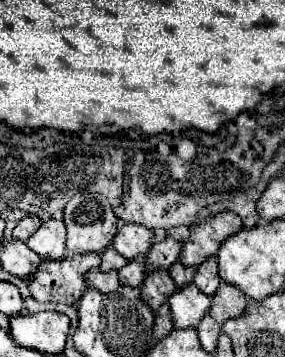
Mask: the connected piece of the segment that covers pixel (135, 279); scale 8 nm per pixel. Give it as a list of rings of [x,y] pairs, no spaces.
[[[144,256],[134,258],[132,262],[128,262],[126,266],[122,266],[122,270],[118,272],[118,278],[122,284],[128,286],[140,286],[144,280]]]

